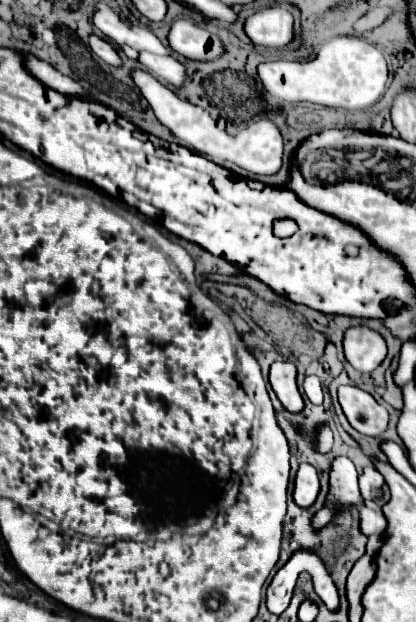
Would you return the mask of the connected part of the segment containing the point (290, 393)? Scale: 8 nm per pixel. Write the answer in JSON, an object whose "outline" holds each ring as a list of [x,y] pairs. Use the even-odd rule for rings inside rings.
{"outline":[[[286,361],[272,363],[270,385],[286,411],[300,413],[304,409],[304,401],[296,385],[296,367],[292,363],[286,363]]]}

